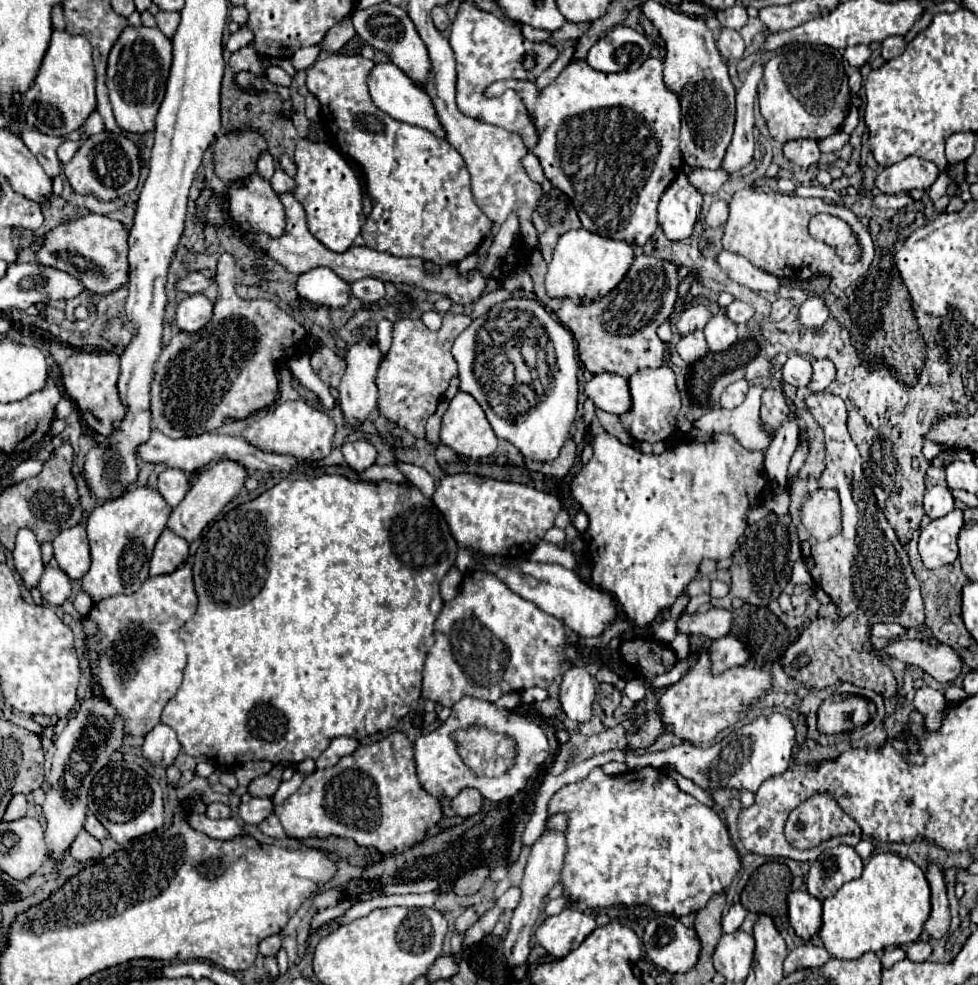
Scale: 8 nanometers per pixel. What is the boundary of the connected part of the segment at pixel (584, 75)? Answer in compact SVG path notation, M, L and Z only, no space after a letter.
M647 58L633 72L625 70L621 74L601 74L585 60L579 60L567 64L557 80L541 92L535 82L503 80L487 87L485 96L501 95L508 88L519 92L527 110L535 116L539 142L533 148L533 154L541 158L543 172L551 184L571 198L583 228L599 236L643 246L657 228L657 202L683 166L679 150L681 106L677 94L673 94L663 82L663 62L659 58Z

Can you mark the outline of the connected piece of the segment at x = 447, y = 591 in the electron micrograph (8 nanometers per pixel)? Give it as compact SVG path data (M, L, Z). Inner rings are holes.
M451 568L449 574L441 580L441 598L443 598L443 602L449 602L457 596L461 580L463 580L463 574L457 568Z

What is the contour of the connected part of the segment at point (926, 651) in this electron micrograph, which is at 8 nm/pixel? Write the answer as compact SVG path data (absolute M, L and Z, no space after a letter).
M897 638L885 646L887 656L897 658L905 664L915 664L931 674L941 684L953 682L961 674L961 658L945 644L929 644L925 640Z

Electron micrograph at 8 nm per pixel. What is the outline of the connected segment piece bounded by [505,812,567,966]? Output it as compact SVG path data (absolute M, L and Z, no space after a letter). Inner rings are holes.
M551 814L545 820L545 828L543 834L535 840L535 844L531 846L531 854L525 866L525 874L523 874L523 882L521 882L521 900L517 904L517 908L513 910L513 920L511 920L511 928L509 934L505 936L505 958L507 962L511 962L511 966L519 966L523 962L527 962L529 956L529 938L531 932L535 928L537 916L545 904L545 898L549 894L549 890L559 882L561 876L561 866L563 866L563 858L565 858L565 830L567 830L567 814Z

